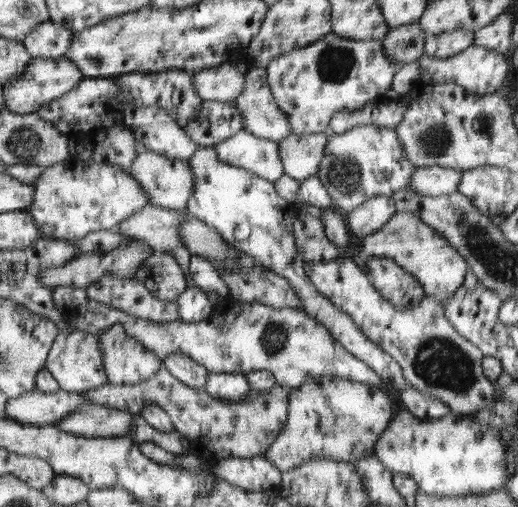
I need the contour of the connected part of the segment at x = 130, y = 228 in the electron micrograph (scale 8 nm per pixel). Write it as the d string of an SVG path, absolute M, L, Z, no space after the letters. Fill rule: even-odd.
M161 206L143 207L127 220L119 223L119 234L131 236L137 241L147 241L154 252L171 253L185 272L189 271L191 252L183 246L179 225L185 221L187 210L167 210Z

